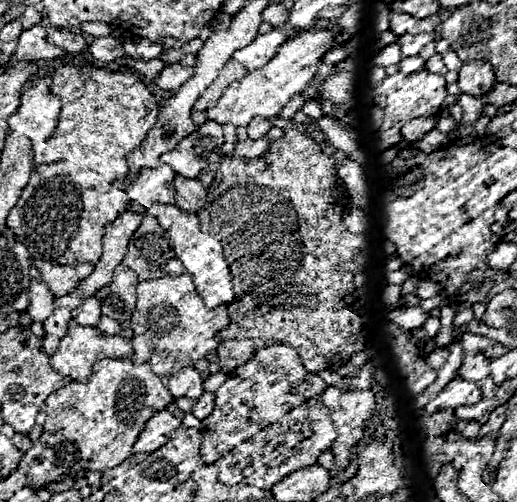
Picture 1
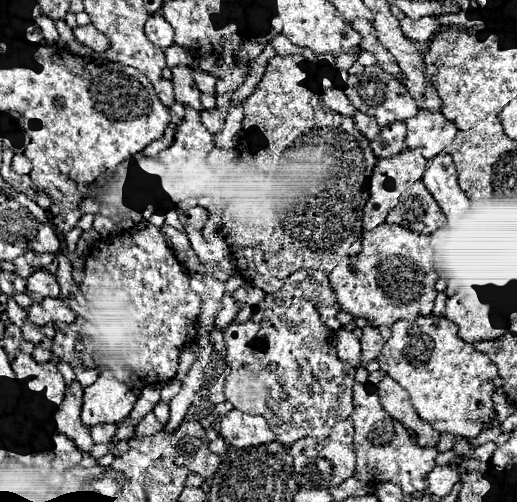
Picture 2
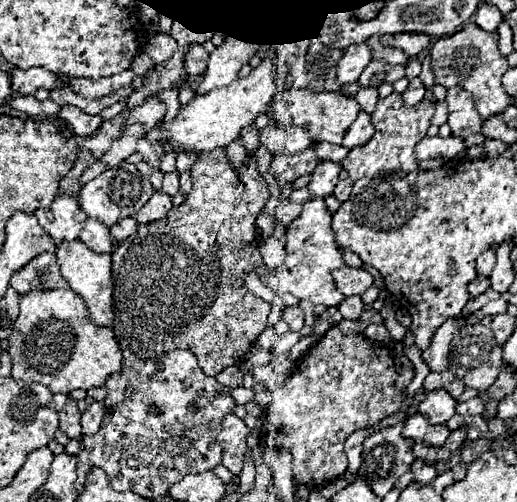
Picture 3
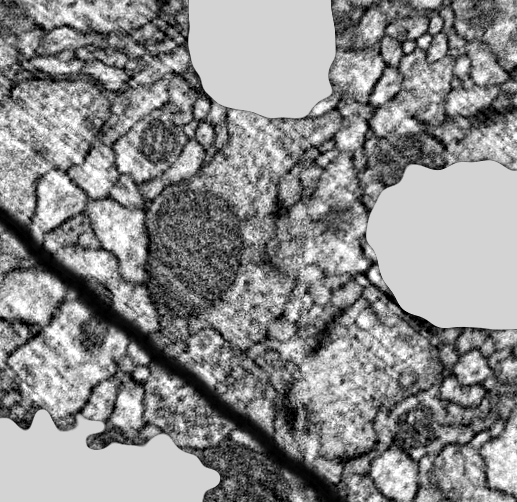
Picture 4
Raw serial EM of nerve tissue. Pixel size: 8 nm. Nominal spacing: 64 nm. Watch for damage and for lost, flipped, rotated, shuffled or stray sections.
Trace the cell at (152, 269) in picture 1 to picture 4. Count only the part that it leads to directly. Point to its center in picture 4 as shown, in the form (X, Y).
(74, 232)

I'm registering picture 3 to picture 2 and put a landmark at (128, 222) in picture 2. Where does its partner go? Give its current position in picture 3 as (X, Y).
(362, 328)

